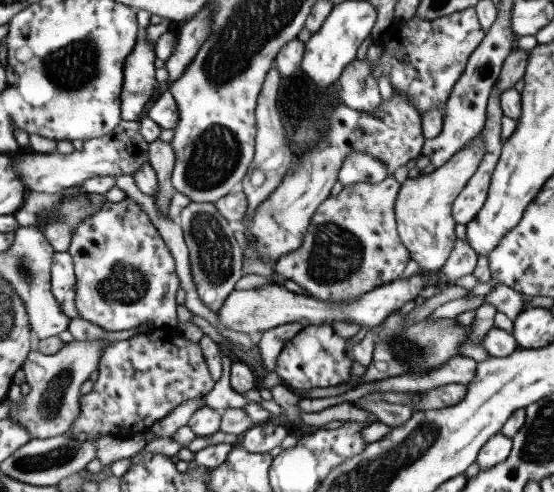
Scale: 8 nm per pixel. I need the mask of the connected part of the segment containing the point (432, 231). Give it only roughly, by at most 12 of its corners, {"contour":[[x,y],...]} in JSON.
{"contour":[[478,133],[399,186],[396,230],[418,273],[442,284],[452,201],[485,153]]}

